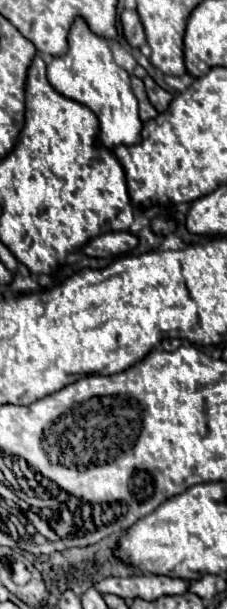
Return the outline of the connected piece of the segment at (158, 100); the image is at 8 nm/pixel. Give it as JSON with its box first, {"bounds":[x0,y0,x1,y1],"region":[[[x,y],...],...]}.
{"bounds":[143,76,173,112],"region":[[[151,76],[143,78],[143,82],[145,82],[147,94],[149,94],[149,100],[153,102],[153,106],[155,106],[159,112],[165,112],[165,110],[169,108],[169,102],[171,102],[173,94],[171,94],[171,92],[167,92],[165,88],[161,88],[161,86],[151,78]]]}

